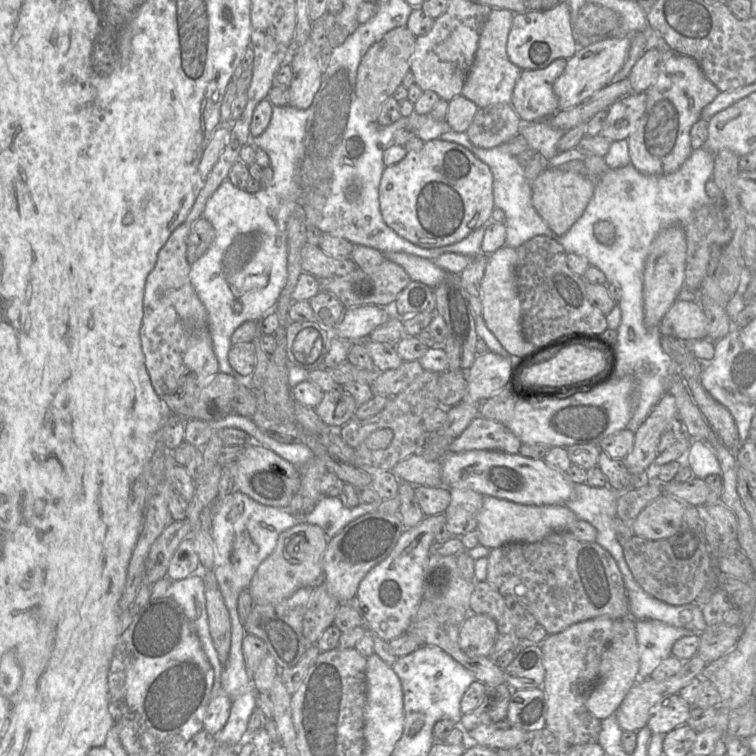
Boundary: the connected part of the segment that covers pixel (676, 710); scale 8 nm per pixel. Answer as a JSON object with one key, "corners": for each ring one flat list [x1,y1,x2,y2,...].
{"corners":[[678,694,668,695,650,710,646,726,652,733,667,734,687,723,690,709]]}

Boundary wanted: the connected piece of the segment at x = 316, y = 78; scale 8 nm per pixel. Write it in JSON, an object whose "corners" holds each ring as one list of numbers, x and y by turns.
{"corners":[[308,39,293,53,290,61,293,78,288,89,289,105,295,108,308,108,320,87,322,73,317,60,319,49]]}

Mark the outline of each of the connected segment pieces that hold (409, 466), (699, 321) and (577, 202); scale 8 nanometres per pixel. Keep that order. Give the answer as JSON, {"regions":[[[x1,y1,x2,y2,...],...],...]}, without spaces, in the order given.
{"regions":[[[415,453,400,461,391,472,398,480,405,480,414,486,442,486,442,468,439,459,429,459]],[[676,299,662,318,658,331,660,335,684,341,706,338,708,319,698,301]],[[547,167,536,177,531,186,533,207,557,235,566,233,580,218,594,192,592,180,560,167]]]}

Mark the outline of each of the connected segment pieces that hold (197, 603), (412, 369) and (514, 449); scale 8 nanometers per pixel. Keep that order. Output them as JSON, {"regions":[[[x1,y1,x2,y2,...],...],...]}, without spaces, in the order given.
{"regions":[[[201,569,185,579,172,581,169,594,180,605,195,628,201,647,214,670,211,696,217,696,223,692,221,689,223,664,218,658,209,631,204,582,204,574,207,571]],[[418,360,404,361,398,368,380,373,370,385,373,395,391,398,405,390,423,371]],[[478,415,451,442,448,451,484,450,518,454,521,445,521,441,504,424]]]}

